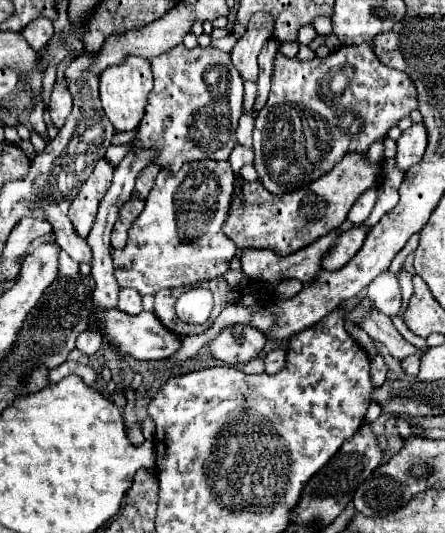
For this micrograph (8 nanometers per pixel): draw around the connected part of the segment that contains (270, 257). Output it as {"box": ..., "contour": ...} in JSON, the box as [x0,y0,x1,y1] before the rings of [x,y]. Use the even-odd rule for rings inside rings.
{"box":[242,228,342,284],"contour":[[[336,228],[332,232],[328,232],[328,236],[322,236],[320,240],[312,242],[308,248],[302,248],[300,252],[294,252],[290,256],[276,256],[276,252],[272,250],[258,250],[258,248],[244,248],[242,250],[242,270],[248,278],[252,280],[260,280],[260,282],[274,282],[280,284],[282,280],[300,280],[302,284],[308,284],[310,280],[314,280],[322,268],[320,268],[320,258],[324,256],[324,252],[328,252],[328,248],[336,242],[336,236],[340,236],[342,230]]]}

